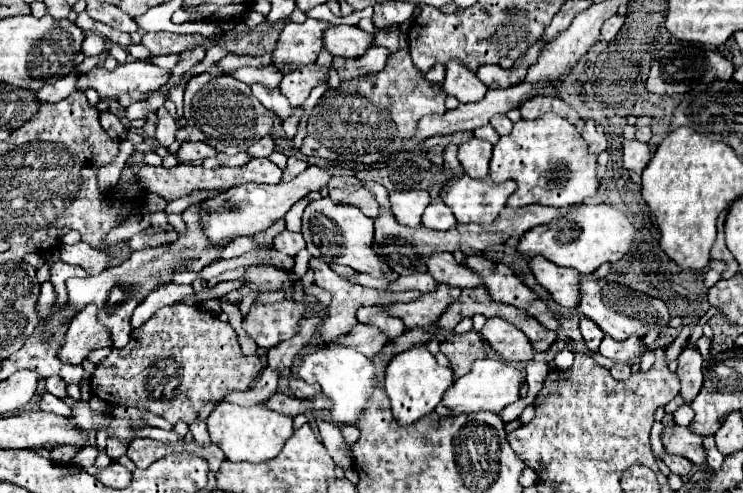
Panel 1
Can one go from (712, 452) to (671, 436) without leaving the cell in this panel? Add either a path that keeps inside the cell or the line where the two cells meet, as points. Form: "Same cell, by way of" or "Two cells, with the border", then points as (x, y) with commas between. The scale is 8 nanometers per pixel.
Two cells, with the border (704, 437), (703, 445), (707, 456), (707, 465)

